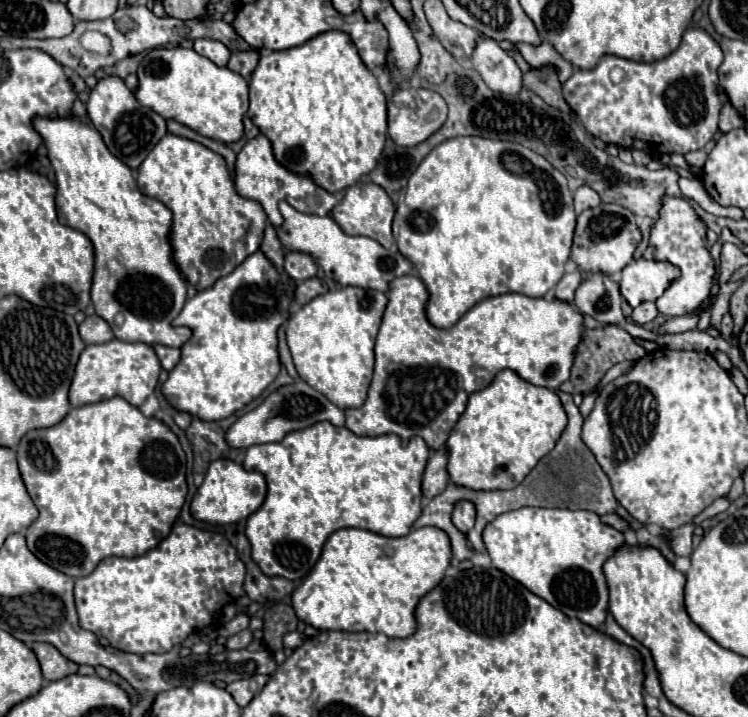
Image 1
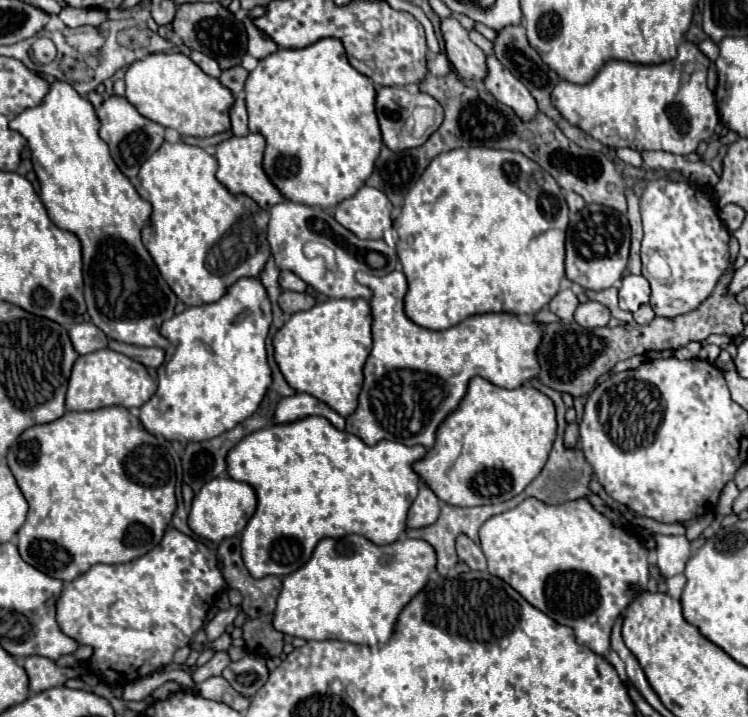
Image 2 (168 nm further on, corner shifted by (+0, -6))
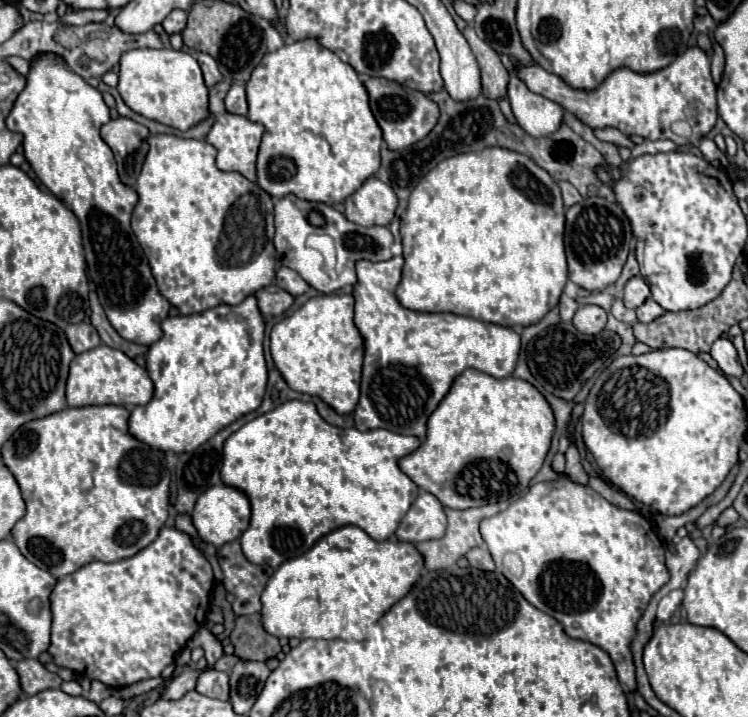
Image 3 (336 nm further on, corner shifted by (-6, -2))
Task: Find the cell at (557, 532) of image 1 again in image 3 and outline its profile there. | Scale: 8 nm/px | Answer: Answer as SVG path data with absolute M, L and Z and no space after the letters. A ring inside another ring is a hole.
M560 477L558 481L544 481L544 483L532 485L532 487L528 489L528 493L526 493L524 497L520 497L518 501L514 501L506 511L500 511L500 513L496 513L494 517L484 519L484 521L480 523L480 535L482 535L482 539L484 539L486 545L488 545L488 551L490 551L492 559L494 559L494 563L496 563L496 569L498 569L526 599L528 599L534 607L538 607L540 611L544 611L544 613L548 613L550 617L558 619L558 623L564 625L564 631L566 631L570 637L588 641L588 643L600 647L602 651L606 651L606 653L610 655L610 659L614 661L614 667L616 667L616 673L618 673L620 683L624 683L624 685L628 687L630 693L638 693L638 683L636 683L636 673L634 673L634 661L632 661L632 653L630 653L630 641L632 641L632 637L634 637L634 633L636 633L636 631L634 631L634 625L636 625L636 621L640 619L642 611L646 609L646 603L650 601L650 597L652 597L662 585L668 583L668 571L666 571L666 565L664 565L664 543L662 543L662 541L658 539L658 535L654 533L652 523L650 523L646 517L642 517L642 515L638 515L638 513L634 513L634 511L626 511L626 509L620 509L620 507L608 503L608 501L606 501L602 495L598 495L592 487L584 487L584 485L578 485L578 483L574 483L574 481L566 479L566 477ZM508 553L514 553L514 555L518 557L518 561L520 561L520 567L518 567L518 569L520 569L520 571L516 571L514 567L508 565L508 561L506 561L506 555L508 555Z

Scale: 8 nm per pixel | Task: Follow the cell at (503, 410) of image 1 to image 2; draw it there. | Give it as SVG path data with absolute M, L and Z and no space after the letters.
M472 377L468 391L460 405L440 423L436 431L434 447L412 465L414 473L422 483L428 483L436 497L454 507L476 507L508 501L520 495L526 485L542 471L552 439L556 437L556 415L554 403L534 387L522 385L516 389L502 389L488 383L482 377Z

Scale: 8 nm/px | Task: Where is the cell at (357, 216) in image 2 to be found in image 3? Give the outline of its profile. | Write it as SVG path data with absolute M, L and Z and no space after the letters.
M370 177L354 195L344 201L344 205L344 215L348 221L358 223L362 227L386 227L394 219L398 199L390 185L382 183L376 177Z

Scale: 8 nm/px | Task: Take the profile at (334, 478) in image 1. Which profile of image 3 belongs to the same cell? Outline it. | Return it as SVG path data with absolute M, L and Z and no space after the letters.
M288 401L252 419L226 439L222 465L222 481L244 491L252 505L250 527L240 537L242 553L254 565L266 563L276 569L284 561L310 551L322 535L344 525L358 525L374 541L394 537L402 517L418 497L418 485L398 467L398 459L414 453L418 447L418 437L398 435L388 429L362 433L354 427L334 427L320 417L312 401Z

